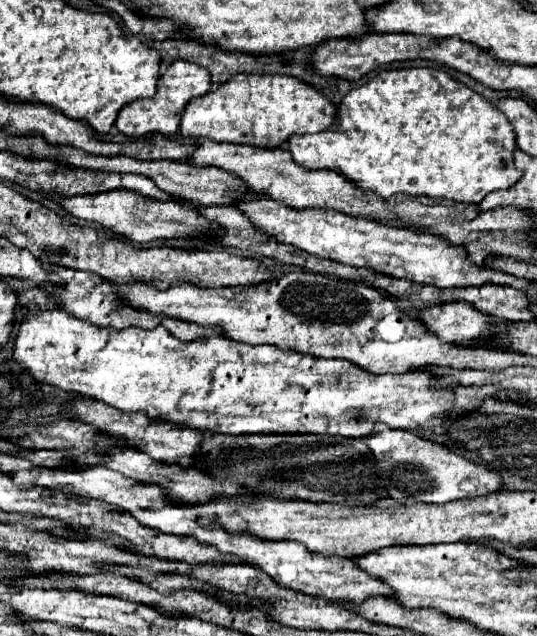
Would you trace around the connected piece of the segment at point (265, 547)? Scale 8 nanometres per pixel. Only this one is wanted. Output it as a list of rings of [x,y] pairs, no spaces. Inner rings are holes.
[[[197,528],[195,540],[201,544],[211,544],[225,554],[235,554],[239,560],[245,560],[253,568],[269,574],[279,586],[295,592],[321,596],[333,602],[337,600],[363,602],[369,594],[389,596],[389,586],[383,586],[381,580],[369,578],[369,574],[357,570],[357,566],[353,566],[349,558],[313,554],[305,546],[297,546],[297,542],[261,542],[259,538],[229,538],[223,530],[211,530],[211,528]]]

